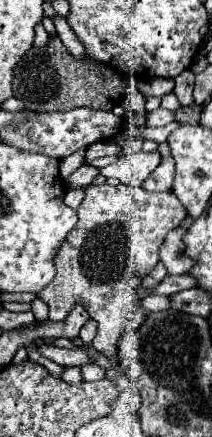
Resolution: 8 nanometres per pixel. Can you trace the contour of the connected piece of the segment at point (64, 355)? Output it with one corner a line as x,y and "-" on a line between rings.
40,345
38,353
44,355
44,357
48,357
50,361
54,361
58,365
76,365
76,367
80,367
80,365
92,361
80,349
60,349
60,347
54,347
54,345

